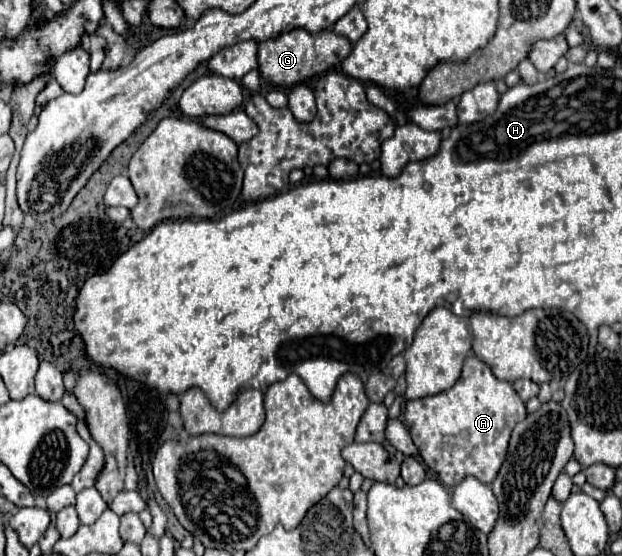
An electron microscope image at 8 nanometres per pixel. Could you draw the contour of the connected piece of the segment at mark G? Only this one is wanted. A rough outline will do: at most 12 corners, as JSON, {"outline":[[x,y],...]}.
{"outline":[[330,29],[258,45],[264,81],[284,87],[326,73],[352,43]]}

